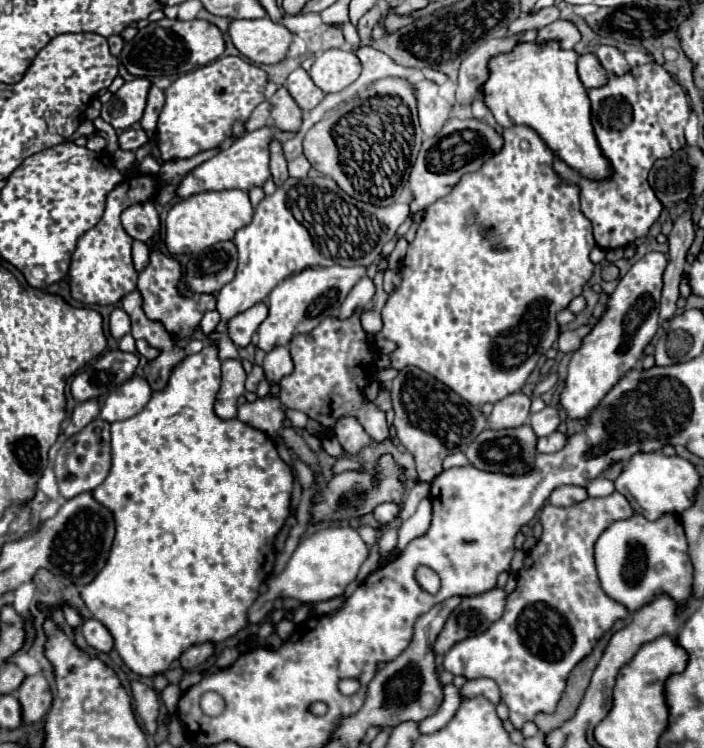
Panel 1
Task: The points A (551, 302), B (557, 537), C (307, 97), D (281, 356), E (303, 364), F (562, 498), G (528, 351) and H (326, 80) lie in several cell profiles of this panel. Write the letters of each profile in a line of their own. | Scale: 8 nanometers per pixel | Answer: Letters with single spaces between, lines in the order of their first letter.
A G
B
C
D
E
F
H

